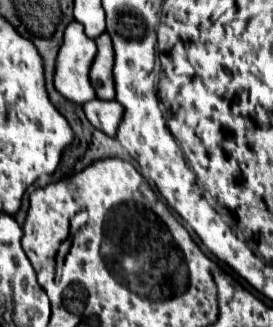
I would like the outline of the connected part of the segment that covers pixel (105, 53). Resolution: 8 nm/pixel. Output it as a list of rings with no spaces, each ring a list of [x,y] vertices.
[[[106,32],[102,36],[96,38],[96,58],[92,62],[90,68],[90,80],[96,88],[96,96],[100,100],[114,100],[116,98],[116,88],[114,88],[114,80],[112,80],[112,64],[114,64],[114,48],[112,48],[112,40],[106,36]]]

